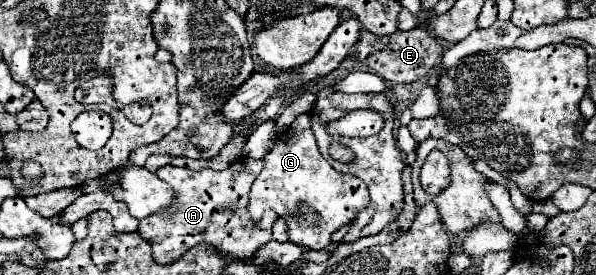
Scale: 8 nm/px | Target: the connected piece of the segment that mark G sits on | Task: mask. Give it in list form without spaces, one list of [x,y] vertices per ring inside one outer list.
[[[299,115],[291,123],[285,139],[287,141],[275,141],[275,147],[265,155],[265,169],[261,171],[261,175],[255,179],[255,183],[251,187],[247,211],[253,221],[259,221],[261,213],[272,209],[289,223],[289,241],[291,243],[321,251],[331,245],[331,235],[337,229],[341,229],[343,225],[347,225],[351,219],[355,219],[355,215],[369,203],[369,191],[367,191],[365,183],[361,183],[361,179],[357,179],[353,175],[337,173],[327,163],[327,159],[321,157],[317,143],[315,143],[313,129],[311,129],[311,115]]]

